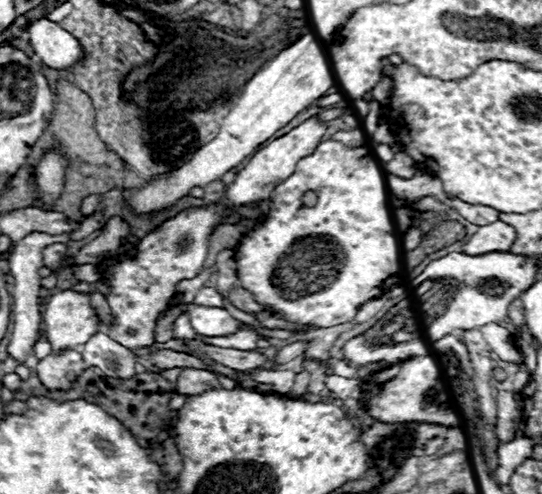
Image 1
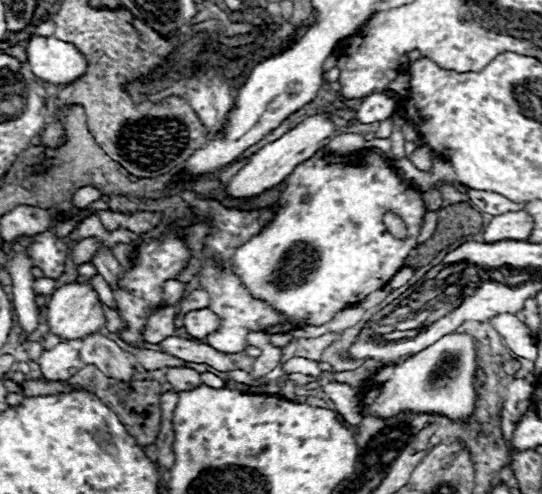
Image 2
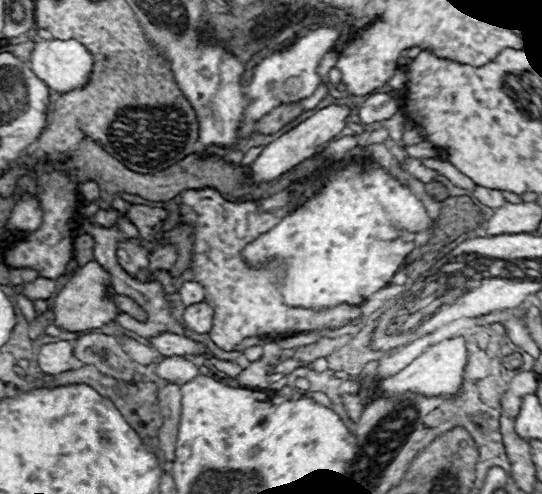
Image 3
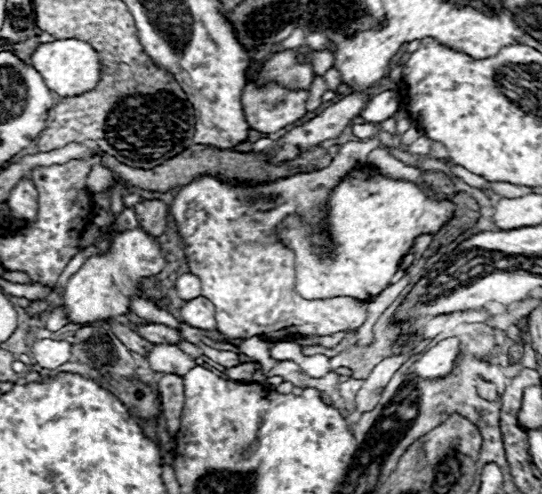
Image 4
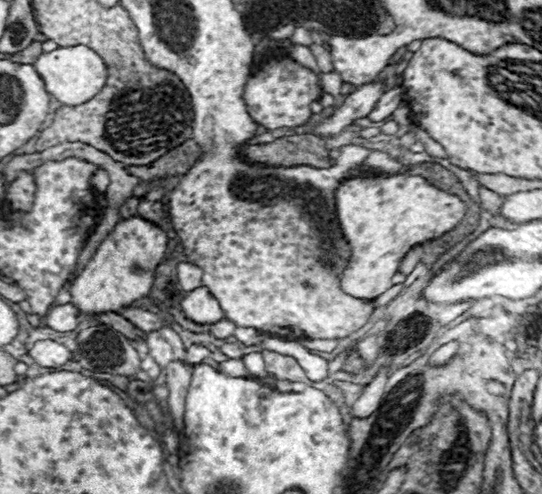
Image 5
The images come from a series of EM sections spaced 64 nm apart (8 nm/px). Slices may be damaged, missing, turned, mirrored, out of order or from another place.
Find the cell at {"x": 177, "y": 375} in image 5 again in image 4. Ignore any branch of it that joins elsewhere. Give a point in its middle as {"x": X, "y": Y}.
{"x": 171, "y": 388}

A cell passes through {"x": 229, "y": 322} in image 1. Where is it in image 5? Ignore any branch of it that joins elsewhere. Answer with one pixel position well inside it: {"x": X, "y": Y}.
{"x": 201, "y": 306}

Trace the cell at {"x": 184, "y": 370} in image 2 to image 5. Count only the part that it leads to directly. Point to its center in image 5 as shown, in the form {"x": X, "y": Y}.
{"x": 166, "y": 347}

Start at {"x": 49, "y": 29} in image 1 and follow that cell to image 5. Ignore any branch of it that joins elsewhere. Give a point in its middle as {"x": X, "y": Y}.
{"x": 75, "y": 75}

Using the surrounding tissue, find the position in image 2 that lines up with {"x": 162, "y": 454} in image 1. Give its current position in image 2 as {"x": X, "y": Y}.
{"x": 154, "y": 455}

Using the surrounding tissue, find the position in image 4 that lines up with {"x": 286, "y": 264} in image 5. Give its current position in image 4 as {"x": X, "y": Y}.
{"x": 288, "y": 267}

